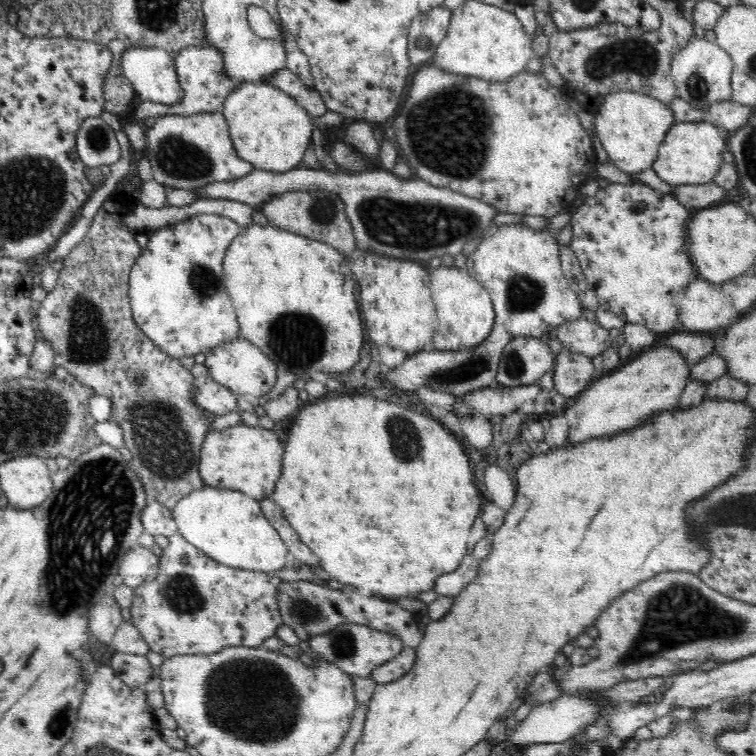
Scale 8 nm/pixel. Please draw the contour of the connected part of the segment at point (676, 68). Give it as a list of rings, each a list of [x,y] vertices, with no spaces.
[[[697,34],[686,47],[674,53],[670,66],[676,96],[688,102],[692,108],[707,111],[712,102],[731,98],[731,74],[735,66],[731,56],[715,42],[708,42]]]

